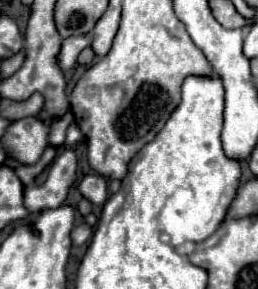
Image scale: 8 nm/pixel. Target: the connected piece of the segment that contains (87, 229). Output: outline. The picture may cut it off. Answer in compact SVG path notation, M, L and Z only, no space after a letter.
M82 223L82 225L76 225L72 229L72 243L74 245L84 245L86 241L92 239L92 227L88 223Z

